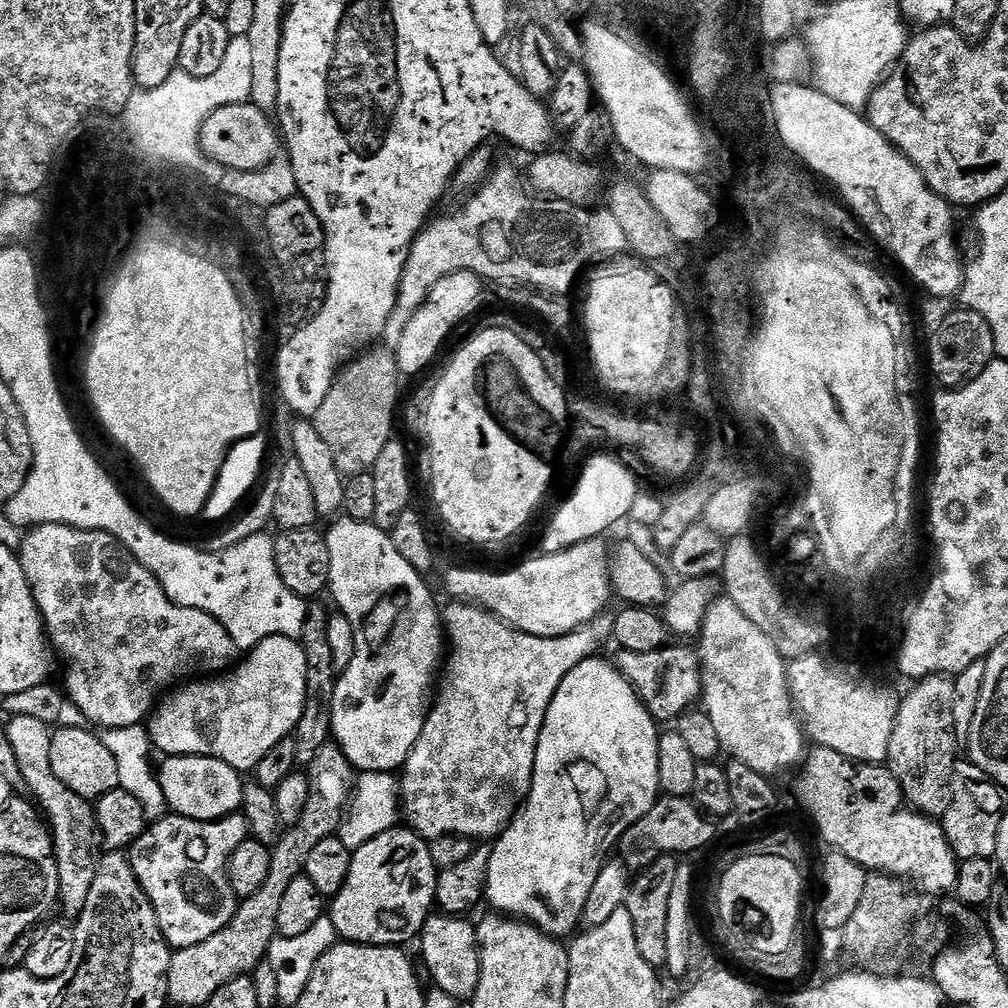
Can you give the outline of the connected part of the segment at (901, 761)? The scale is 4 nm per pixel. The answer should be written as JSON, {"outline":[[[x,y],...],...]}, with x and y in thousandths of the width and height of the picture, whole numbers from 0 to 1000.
{"outline":[[[920,671],[918,675],[906,678],[905,684],[893,696],[893,703],[887,716],[887,728],[883,732],[883,744],[879,761],[894,778],[898,795],[910,807],[926,812],[936,812],[942,804],[944,795],[944,769],[948,763],[950,735],[946,724],[946,674],[939,671]]]}

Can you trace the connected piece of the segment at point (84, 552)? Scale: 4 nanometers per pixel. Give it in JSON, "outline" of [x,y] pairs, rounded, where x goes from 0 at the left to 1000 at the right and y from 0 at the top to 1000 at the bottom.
{"outline":[[[38,520],[23,529],[18,551],[44,614],[51,646],[63,654],[66,693],[96,723],[138,719],[168,685],[180,677],[225,668],[235,654],[234,638],[211,611],[174,599],[159,578],[107,528],[86,528],[64,520]]]}

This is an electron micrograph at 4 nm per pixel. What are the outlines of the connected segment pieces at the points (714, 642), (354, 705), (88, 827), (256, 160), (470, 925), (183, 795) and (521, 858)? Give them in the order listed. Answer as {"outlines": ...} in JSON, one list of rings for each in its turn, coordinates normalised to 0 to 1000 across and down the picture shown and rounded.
{"outlines":[[[[712,593],[702,602],[692,638],[690,648],[695,663],[696,700],[709,721],[715,745],[723,753],[738,756],[763,772],[770,772],[790,757],[793,759],[800,750],[800,730],[793,713],[787,708],[781,658],[768,637],[726,595]]],[[[338,511],[336,514],[330,515],[326,520],[329,521],[326,522],[325,528],[322,527],[320,529],[323,542],[327,546],[327,573],[325,574],[325,583],[327,584],[327,588],[329,587],[330,593],[333,594],[335,601],[333,603],[350,619],[351,641],[353,642],[350,656],[343,661],[341,666],[336,668],[333,681],[330,685],[330,694],[328,696],[328,729],[331,731],[331,737],[337,742],[339,748],[343,750],[346,758],[349,759],[354,767],[392,767],[394,764],[400,763],[407,744],[411,744],[411,740],[419,728],[421,713],[425,710],[427,691],[430,689],[431,680],[435,675],[435,664],[438,662],[438,648],[442,643],[442,631],[438,626],[438,607],[436,602],[433,604],[433,595],[429,592],[429,587],[425,584],[424,577],[421,576],[424,574],[422,574],[418,567],[411,565],[411,562],[407,562],[407,558],[403,558],[403,554],[399,554],[399,550],[395,550],[388,531],[382,525],[376,524],[372,518],[358,518],[343,511]]],[[[16,710],[12,715],[7,715],[6,721],[10,740],[14,742],[14,752],[18,752],[23,781],[32,785],[31,793],[38,799],[52,830],[60,872],[59,900],[63,900],[64,907],[70,911],[78,911],[85,899],[85,891],[89,891],[89,879],[93,879],[95,858],[99,856],[101,848],[95,803],[88,795],[73,788],[73,784],[69,784],[69,780],[65,780],[54,768],[54,760],[50,760],[51,721],[47,722],[36,710]]],[[[249,101],[220,105],[208,112],[198,126],[200,151],[212,163],[225,169],[252,171],[262,168],[271,162],[274,143],[276,147],[276,133],[271,120]]],[[[426,908],[416,927],[416,937],[421,960],[432,979],[450,989],[457,987],[456,979],[464,979],[461,984],[463,989],[467,990],[472,985],[476,969],[476,940],[472,937],[472,917],[469,914],[460,909]]],[[[168,750],[162,755],[164,758],[158,760],[157,762],[157,771],[159,773],[159,778],[161,784],[164,786],[164,796],[166,801],[170,803],[174,809],[184,810],[189,813],[219,813],[221,810],[228,810],[239,805],[241,796],[242,796],[242,783],[244,781],[243,775],[240,776],[239,767],[235,766],[233,762],[227,760],[224,756],[215,754],[213,750]]],[[[595,654],[579,655],[573,661],[569,661],[569,665],[565,665],[565,669],[562,669],[558,681],[554,681],[554,685],[542,704],[542,712],[534,732],[530,768],[528,769],[528,779],[524,785],[524,791],[516,799],[516,805],[509,812],[508,818],[487,838],[488,850],[484,860],[484,880],[482,882],[482,897],[488,900],[485,902],[491,903],[504,911],[531,917],[543,929],[553,931],[561,931],[560,929],[563,928],[563,930],[566,930],[572,924],[570,921],[574,922],[576,920],[578,904],[581,903],[582,899],[582,891],[601,853],[599,836],[602,833],[610,834],[622,821],[629,819],[629,815],[633,815],[633,812],[641,809],[657,789],[655,777],[653,776],[653,736],[657,726],[656,723],[651,723],[654,722],[653,715],[641,704],[641,700],[635,695],[634,688],[627,684],[625,677],[616,669],[610,658],[606,654]]]]}

